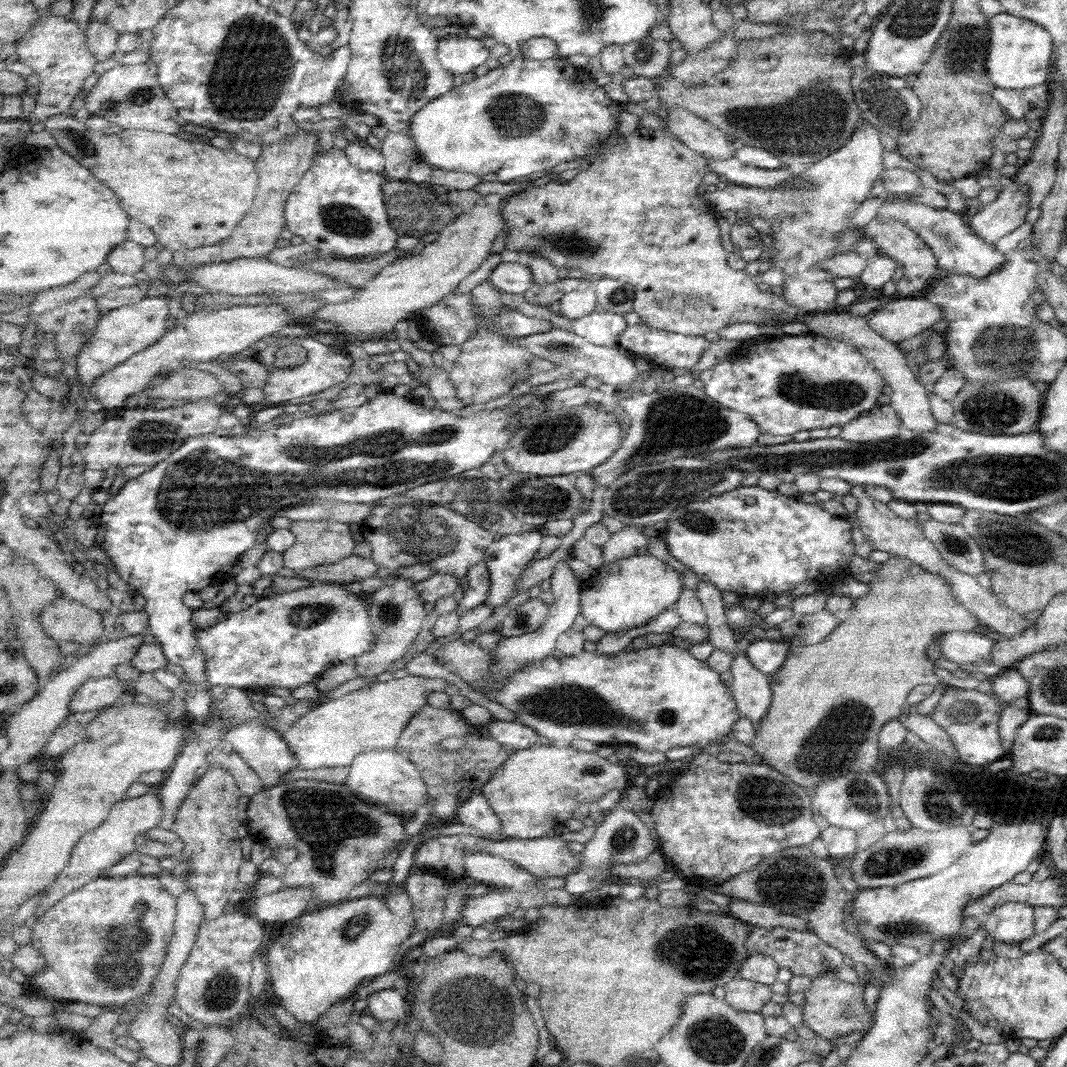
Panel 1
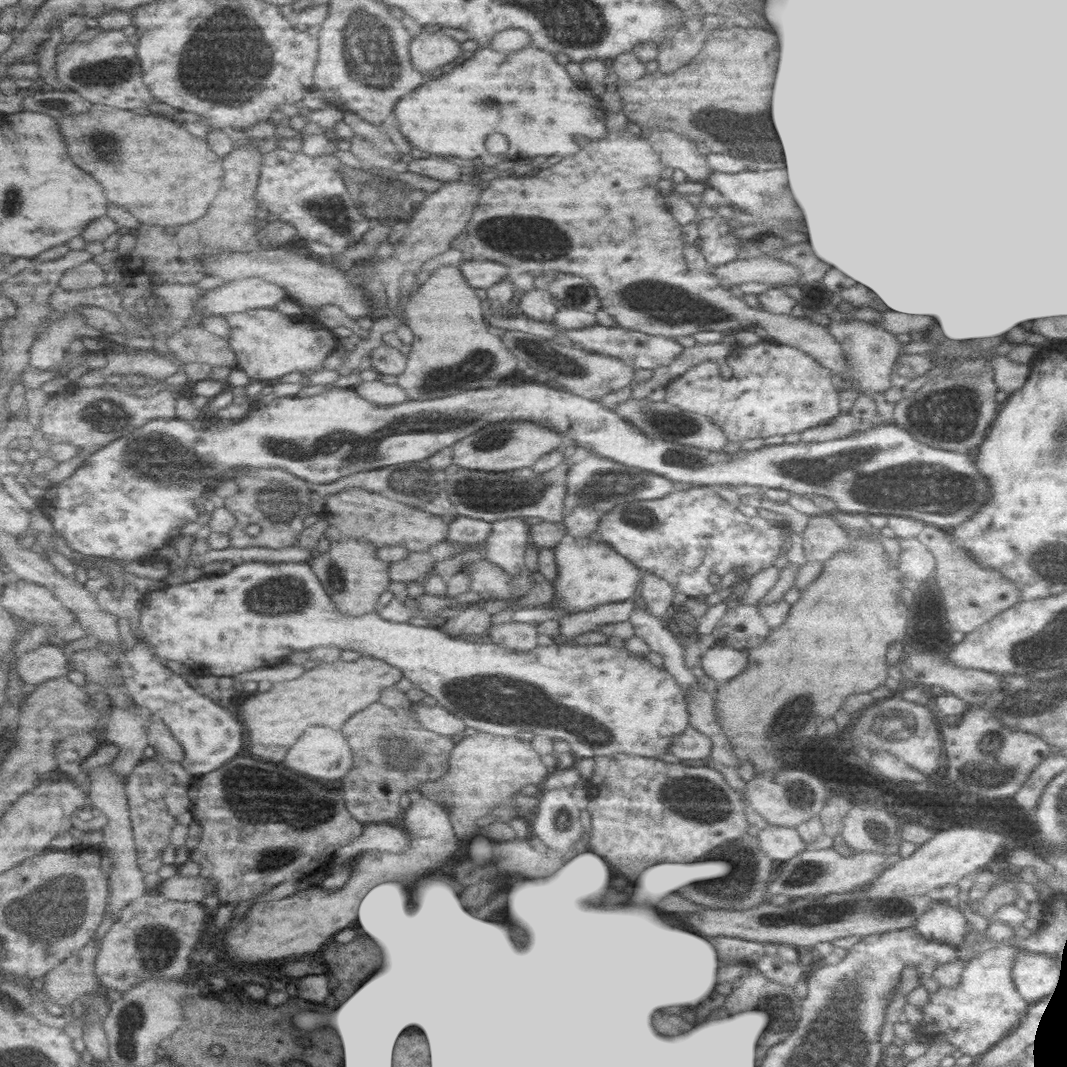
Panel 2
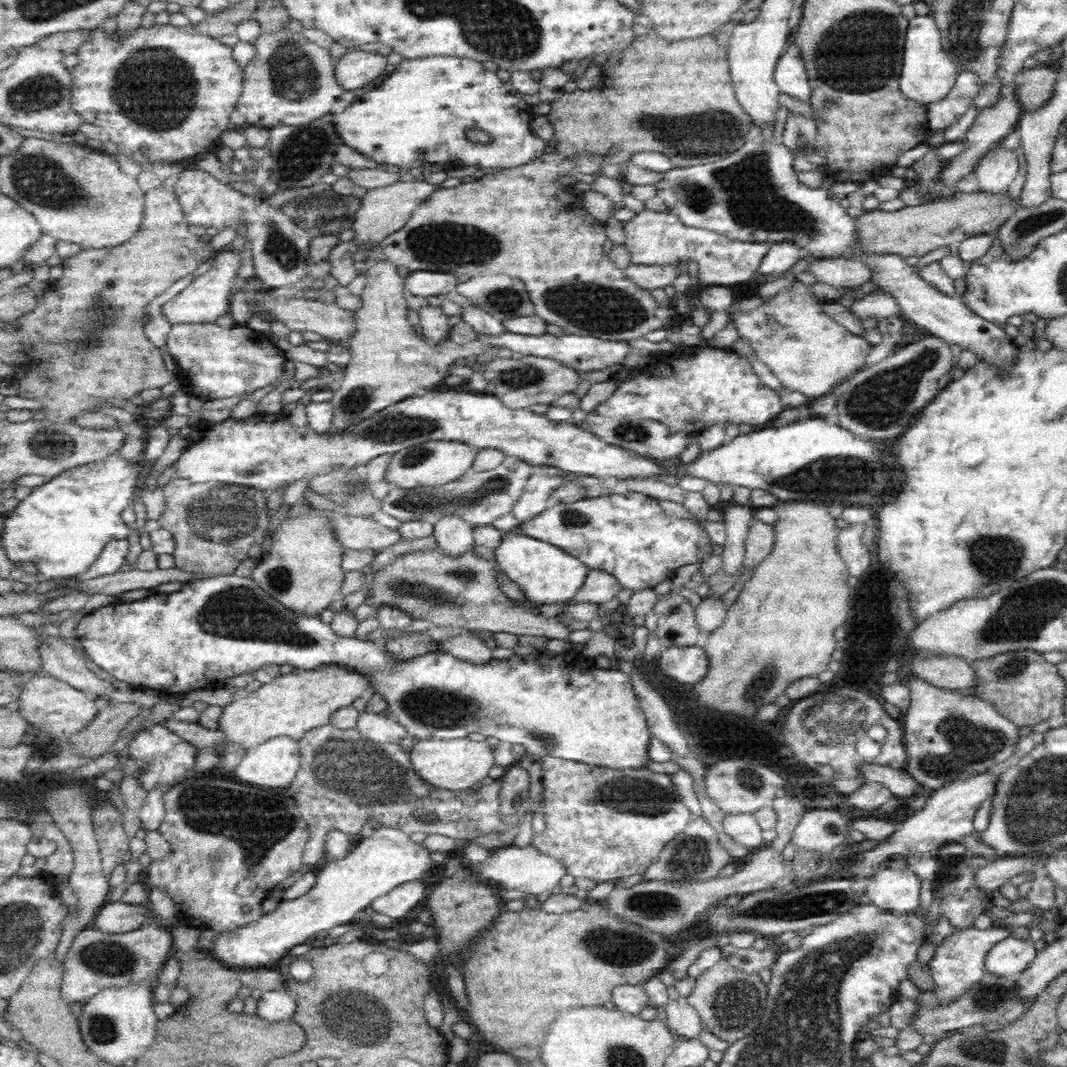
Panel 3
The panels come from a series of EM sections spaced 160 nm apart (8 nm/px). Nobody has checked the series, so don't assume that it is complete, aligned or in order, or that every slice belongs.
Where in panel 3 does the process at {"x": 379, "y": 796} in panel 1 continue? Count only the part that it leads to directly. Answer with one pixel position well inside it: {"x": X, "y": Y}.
{"x": 275, "y": 764}

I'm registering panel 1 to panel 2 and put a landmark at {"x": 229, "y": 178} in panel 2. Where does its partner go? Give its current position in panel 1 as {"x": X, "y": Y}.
{"x": 263, "y": 197}

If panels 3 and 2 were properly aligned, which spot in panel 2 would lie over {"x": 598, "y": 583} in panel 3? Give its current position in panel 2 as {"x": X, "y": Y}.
{"x": 652, "y": 580}

